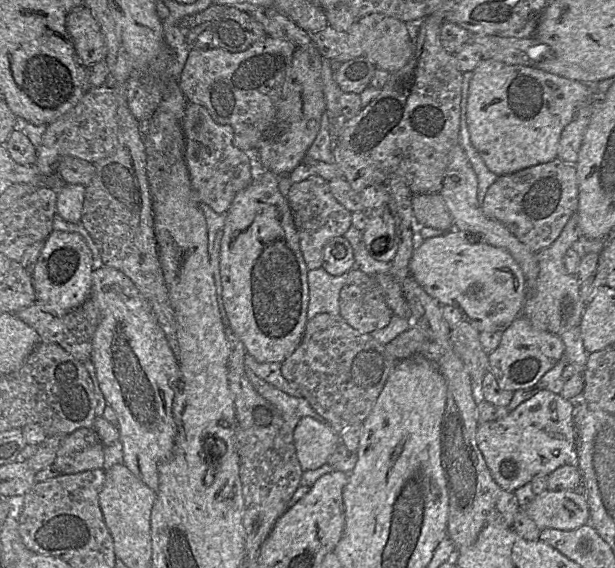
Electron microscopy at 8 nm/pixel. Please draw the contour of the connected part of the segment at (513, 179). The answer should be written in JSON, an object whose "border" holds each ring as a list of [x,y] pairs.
{"border":[[[559,158],[499,176],[489,186],[481,203],[483,213],[503,223],[514,236],[533,252],[550,246],[577,211],[578,184],[575,165]]]}

